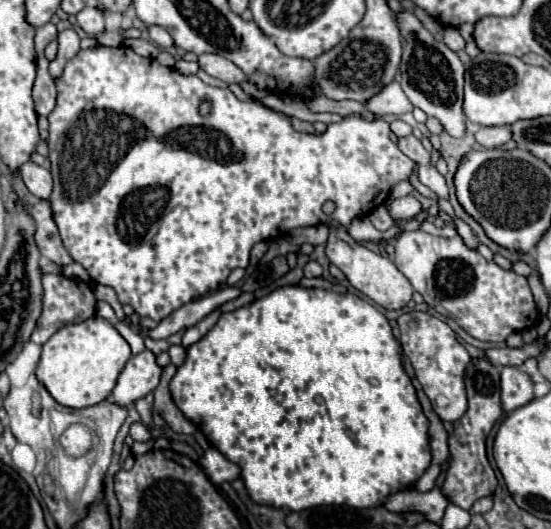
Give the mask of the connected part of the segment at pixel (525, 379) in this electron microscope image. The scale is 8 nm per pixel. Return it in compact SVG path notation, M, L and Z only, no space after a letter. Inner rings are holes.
M512 366L502 368L500 388L502 388L504 412L512 412L512 410L524 406L526 402L530 402L534 398L530 376L526 372L520 372L518 368L512 368Z

